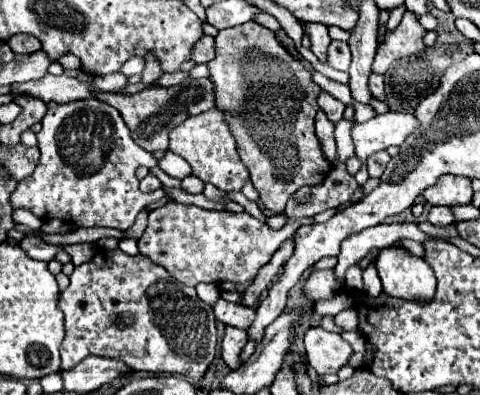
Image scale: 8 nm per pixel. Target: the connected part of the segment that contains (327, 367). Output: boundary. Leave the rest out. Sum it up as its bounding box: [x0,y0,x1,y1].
[305,328,353,376]

